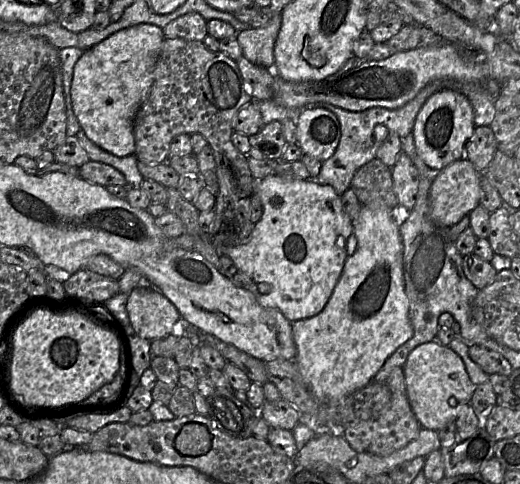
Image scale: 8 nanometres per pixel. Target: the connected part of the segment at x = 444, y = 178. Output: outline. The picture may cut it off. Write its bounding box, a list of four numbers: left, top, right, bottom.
[429,159,482,227]

